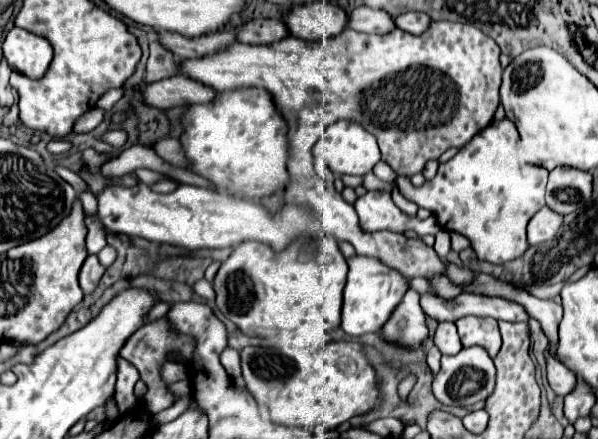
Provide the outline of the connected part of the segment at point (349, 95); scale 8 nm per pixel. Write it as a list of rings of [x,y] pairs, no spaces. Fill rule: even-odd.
[[[437,20],[431,22],[429,28],[415,36],[403,30],[389,32],[387,36],[373,36],[373,34],[361,34],[355,30],[347,30],[333,38],[323,38],[317,42],[309,42],[309,56],[297,58],[307,62],[297,62],[295,70],[307,70],[301,82],[289,82],[289,88],[285,92],[285,70],[273,70],[271,74],[265,74],[265,46],[251,46],[241,42],[231,42],[219,52],[207,54],[203,58],[189,58],[181,60],[179,70],[189,76],[191,80],[197,80],[217,92],[223,90],[237,90],[241,86],[257,86],[265,88],[283,118],[289,122],[289,162],[287,170],[291,174],[291,184],[287,186],[283,198],[289,204],[305,204],[313,208],[313,214],[321,220],[327,234],[337,240],[347,240],[355,246],[357,254],[363,256],[377,256],[391,268],[399,270],[407,278],[427,278],[445,274],[447,264],[441,260],[431,246],[427,246],[421,238],[407,238],[405,234],[391,232],[391,230],[379,230],[379,232],[363,232],[357,222],[355,208],[347,204],[341,194],[331,186],[323,182],[323,178],[313,176],[313,144],[321,138],[325,126],[337,122],[337,120],[351,120],[361,124],[365,130],[369,130],[381,150],[381,160],[387,162],[399,176],[411,176],[423,170],[427,160],[437,160],[447,148],[451,146],[465,146],[477,132],[487,128],[493,120],[493,114],[499,106],[499,86],[501,86],[501,64],[499,64],[499,46],[495,40],[491,40],[487,34],[479,32],[471,24],[459,24],[449,20]]]

